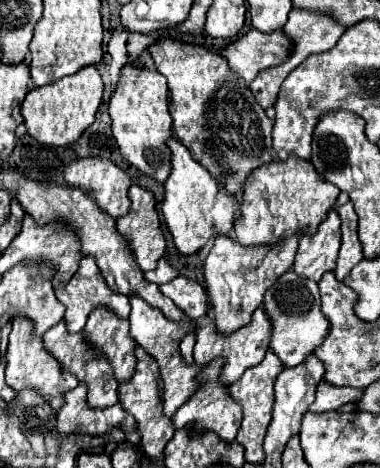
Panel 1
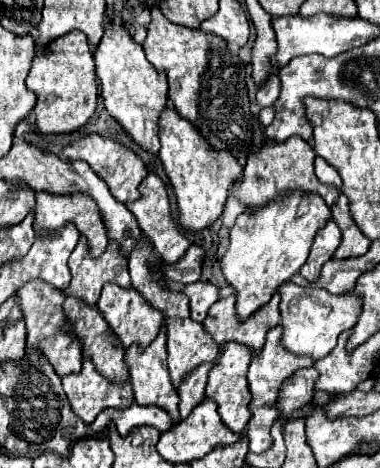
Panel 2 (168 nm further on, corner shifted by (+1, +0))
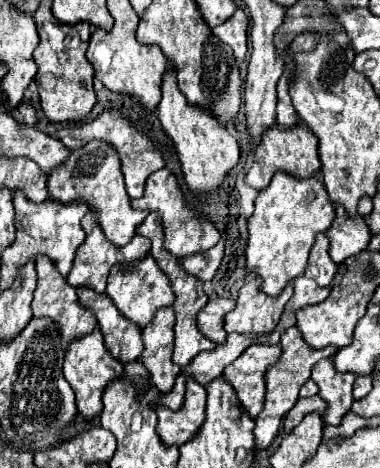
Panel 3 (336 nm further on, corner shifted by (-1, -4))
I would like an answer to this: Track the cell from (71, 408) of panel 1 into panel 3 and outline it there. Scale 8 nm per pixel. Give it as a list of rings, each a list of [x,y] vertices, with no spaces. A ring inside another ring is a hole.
[[[98,328],[92,332],[92,336],[86,336],[84,340],[76,340],[76,344],[72,344],[72,348],[66,352],[64,376],[70,382],[72,390],[76,392],[78,412],[86,420],[96,418],[102,412],[102,394],[104,394],[106,386],[114,380],[120,380],[122,374],[124,374],[124,364],[120,364],[118,360],[112,360],[112,356],[108,356],[108,350],[104,348]]]

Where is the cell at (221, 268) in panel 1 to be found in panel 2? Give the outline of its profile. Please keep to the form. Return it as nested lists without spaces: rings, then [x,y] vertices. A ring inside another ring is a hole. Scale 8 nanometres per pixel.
[[[286,190],[266,206],[246,210],[236,218],[236,224],[230,230],[228,252],[222,258],[222,272],[238,292],[236,310],[240,320],[252,316],[272,298],[282,282],[288,282],[296,272],[300,272],[310,252],[310,244],[326,220],[330,220],[330,208],[320,194],[302,195],[300,190]]]

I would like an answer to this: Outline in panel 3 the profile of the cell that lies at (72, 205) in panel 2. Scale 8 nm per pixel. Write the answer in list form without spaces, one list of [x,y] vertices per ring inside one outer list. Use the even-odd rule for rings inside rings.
[[[92,140],[88,142],[88,146],[74,150],[72,160],[68,160],[68,168],[60,168],[60,172],[52,172],[52,176],[48,176],[48,194],[50,194],[48,198],[54,202],[60,204],[82,202],[90,210],[94,210],[104,236],[118,248],[132,240],[136,224],[140,224],[148,216],[144,212],[136,212],[130,206],[130,198],[126,194],[124,178],[120,172],[120,160],[116,152],[108,148],[108,144],[98,140]]]

